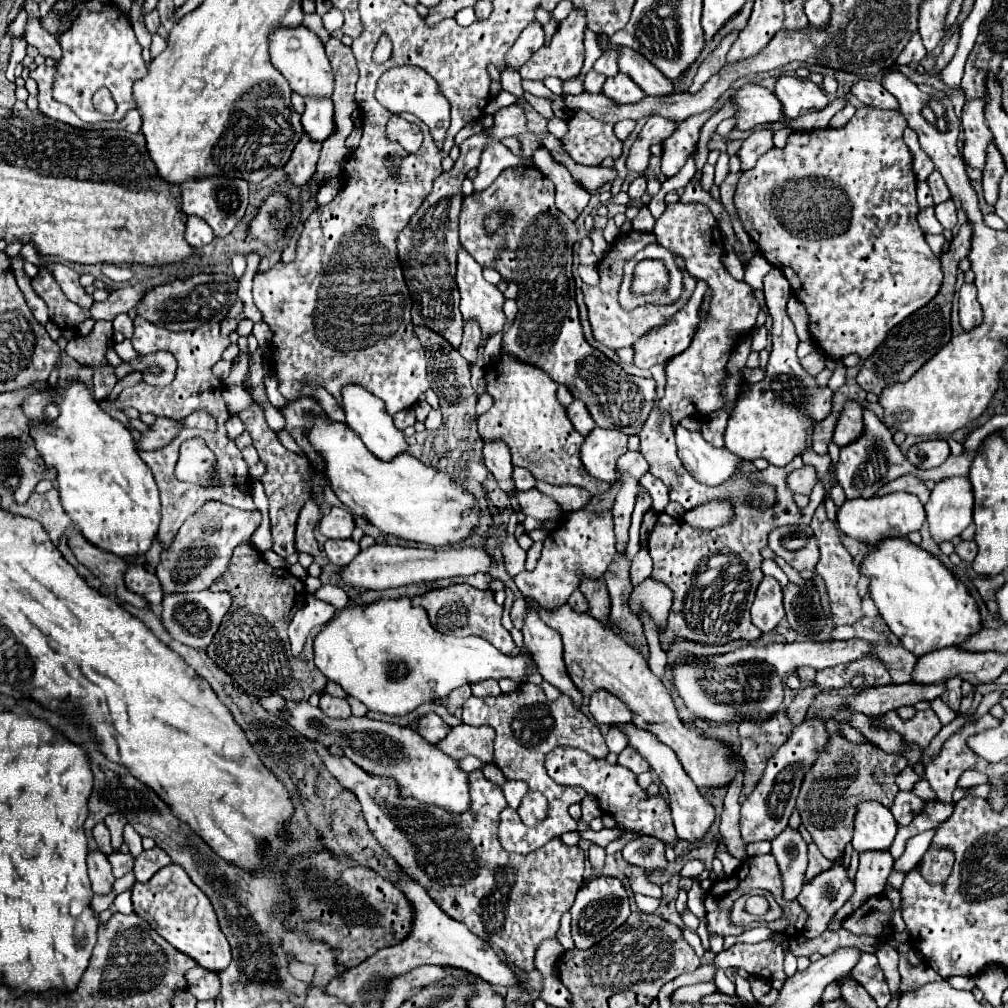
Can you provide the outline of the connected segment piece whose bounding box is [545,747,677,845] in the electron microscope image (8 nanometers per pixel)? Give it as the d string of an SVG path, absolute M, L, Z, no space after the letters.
M559 747L553 753L547 753L545 767L555 783L579 785L589 795L597 797L601 809L605 813L611 813L617 819L617 823L621 825L621 829L633 829L633 831L639 831L643 835L657 837L657 839L671 843L671 845L677 843L669 805L659 795L649 799L647 793L637 785L637 779L629 769L625 769L621 765L609 765L605 759L595 759L595 757L587 755L585 751L571 749L571 747Z

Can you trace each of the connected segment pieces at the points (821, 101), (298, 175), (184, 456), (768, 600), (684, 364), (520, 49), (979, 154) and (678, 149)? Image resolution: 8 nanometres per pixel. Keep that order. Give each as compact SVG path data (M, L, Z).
M781 75L775 81L773 95L781 101L783 115L787 119L795 119L799 115L819 111L829 103L821 87L817 87L813 81L791 75Z
M305 135L299 139L291 159L285 165L285 173L295 185L305 185L313 177L319 161L319 153L321 153L321 143L313 143Z
M189 439L181 445L177 477L195 485L209 485L213 463L213 453L209 453L209 449L201 449L201 439Z
M763 577L755 601L751 605L753 625L759 627L763 633L767 633L773 631L783 617L785 617L783 589L773 577Z
M701 203L667 205L663 215L655 221L653 235L663 247L683 255L685 269L689 271L689 275L705 281L713 291L709 317L699 323L699 329L691 345L681 355L673 357L665 369L667 387L665 397L659 401L659 407L667 409L671 413L673 425L677 425L683 417L695 417L695 413L711 413L721 407L717 387L719 381L725 377L725 365L733 349L729 341L729 331L735 331L737 335L751 333L755 327L755 319L759 315L759 301L755 299L753 289L745 281L737 281L725 271L721 263L723 237L713 213L705 205Z
M539 21L531 23L529 27L525 27L525 31L521 33L521 37L517 39L517 43L513 45L511 53L507 55L507 67L511 69L519 69L525 59L531 57L533 51L537 51L539 47L543 47L545 43L545 31L543 31L543 25Z
M973 99L973 101L967 101L961 111L961 125L963 125L963 137L965 137L963 157L967 165L975 169L985 169L985 159L987 159L985 151L993 141L991 131L983 117L983 107L985 107L983 99Z
M709 109L703 111L701 115L691 115L685 123L677 127L677 131L669 139L665 139L663 155L661 155L661 171L665 177L673 177L685 165L685 161L697 147L701 127L715 113L717 113L715 109Z

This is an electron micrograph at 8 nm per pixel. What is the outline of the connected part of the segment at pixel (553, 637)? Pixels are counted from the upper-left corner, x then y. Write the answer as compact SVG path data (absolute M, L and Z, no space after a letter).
M529 609L521 631L525 647L533 655L537 671L543 675L543 679L565 693L569 699L573 699L575 707L581 709L583 695L581 691L577 691L577 687L573 687L573 681L565 671L565 661L561 659L561 637L557 635L557 631L547 627L533 609Z

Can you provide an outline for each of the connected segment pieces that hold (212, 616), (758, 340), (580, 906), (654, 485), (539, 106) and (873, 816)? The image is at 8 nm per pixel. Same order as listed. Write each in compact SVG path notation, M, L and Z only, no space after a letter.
M211 589L205 591L193 591L193 593L177 593L177 595L167 595L163 597L163 613L161 613L161 621L165 625L165 629L169 631L169 635L189 647L199 647L205 649L213 635L217 633L223 615L229 611L231 607L231 595L229 593L215 593Z
M763 325L757 328L752 337L751 351L759 352L765 349L768 345L768 331Z
M597 877L593 879L587 887L579 889L577 899L571 907L571 933L573 933L573 941L577 949L587 949L595 943L599 943L603 937L607 937L611 931L615 931L619 925L623 925L627 921L627 917L631 915L629 909L629 893L625 889L625 885L621 883L621 879L617 877Z
M645 473L645 475L641 477L641 485L649 491L649 495L651 495L651 499L653 499L653 509L655 509L655 513L663 511L663 509L667 507L667 503L669 503L669 491L667 491L667 487L663 485L663 481L657 479L657 477L653 477L651 473Z
M528 92L523 94L523 98L528 102L536 111L538 111L544 118L553 119L554 113L551 107L550 98L536 97Z
M873 801L857 805L857 815L853 819L853 839L855 851L883 851L889 849L897 833L897 823L891 811Z

